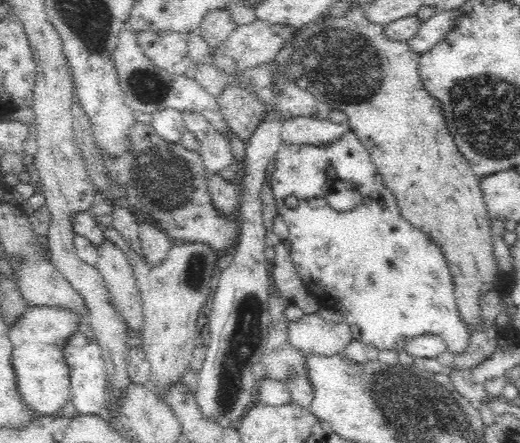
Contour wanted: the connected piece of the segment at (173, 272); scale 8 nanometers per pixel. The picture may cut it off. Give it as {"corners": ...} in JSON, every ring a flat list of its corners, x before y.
{"corners":[[178,242,170,246,168,255,156,266,148,266,140,259,134,261,134,275,141,291,144,327,143,351,151,365,146,385,162,398,166,389,180,383,189,364,197,364,201,343,196,319,210,293,219,281,217,260,220,254,207,243]]}

